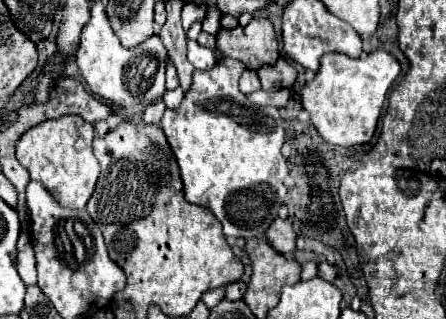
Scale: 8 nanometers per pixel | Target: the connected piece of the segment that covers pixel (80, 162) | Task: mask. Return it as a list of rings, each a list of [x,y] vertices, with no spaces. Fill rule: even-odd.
[[[62,116],[46,120],[20,136],[16,144],[18,162],[30,172],[32,180],[44,184],[44,188],[66,208],[84,208],[94,192],[100,166],[92,154],[94,126],[80,116]]]

